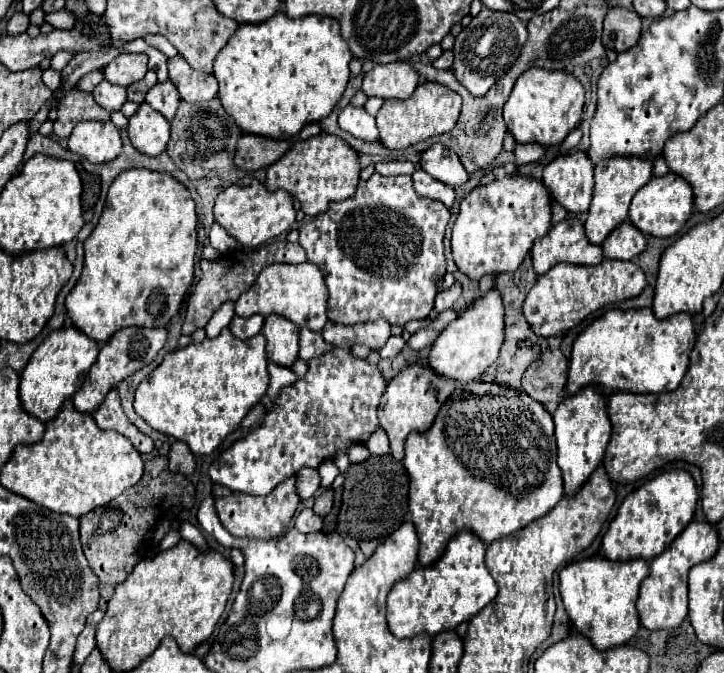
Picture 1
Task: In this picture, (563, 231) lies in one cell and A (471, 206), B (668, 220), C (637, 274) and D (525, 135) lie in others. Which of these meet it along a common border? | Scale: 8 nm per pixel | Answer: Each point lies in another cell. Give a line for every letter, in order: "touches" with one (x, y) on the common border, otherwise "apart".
A: touches (538, 238)
B: apart
C: touches (571, 264)
D: apart

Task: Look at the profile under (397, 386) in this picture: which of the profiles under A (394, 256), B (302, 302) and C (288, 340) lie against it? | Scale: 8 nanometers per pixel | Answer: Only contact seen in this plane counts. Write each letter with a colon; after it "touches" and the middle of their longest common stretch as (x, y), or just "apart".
A: apart
B: apart
C: apart

